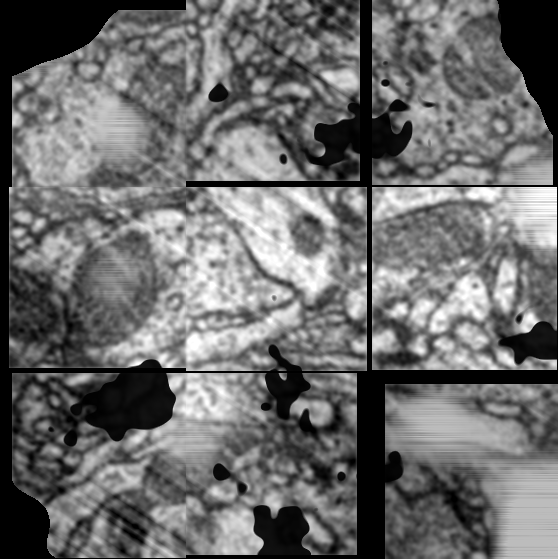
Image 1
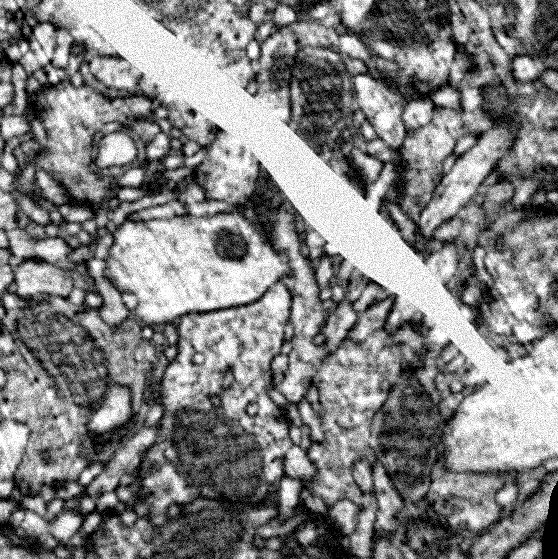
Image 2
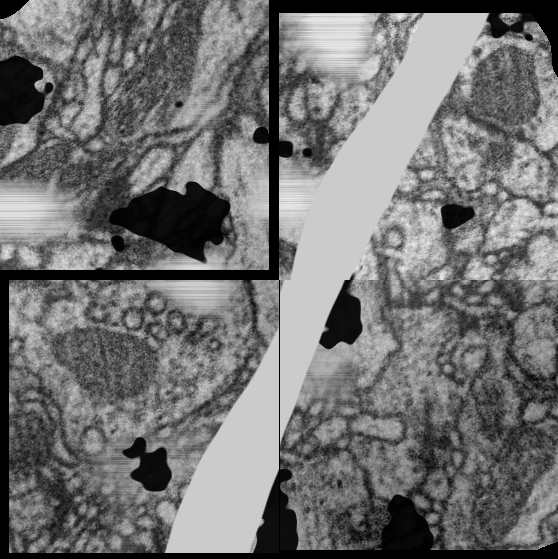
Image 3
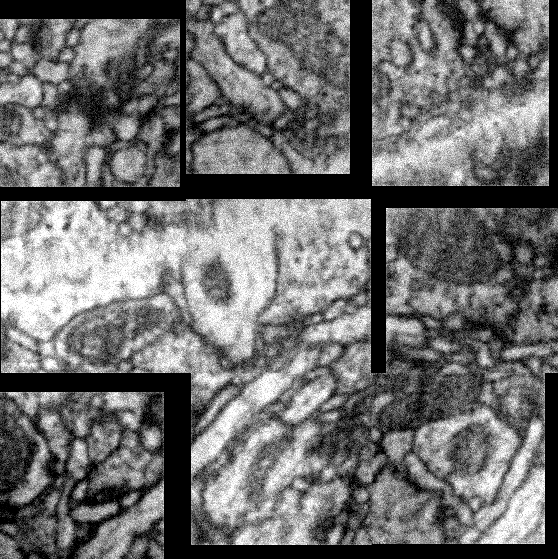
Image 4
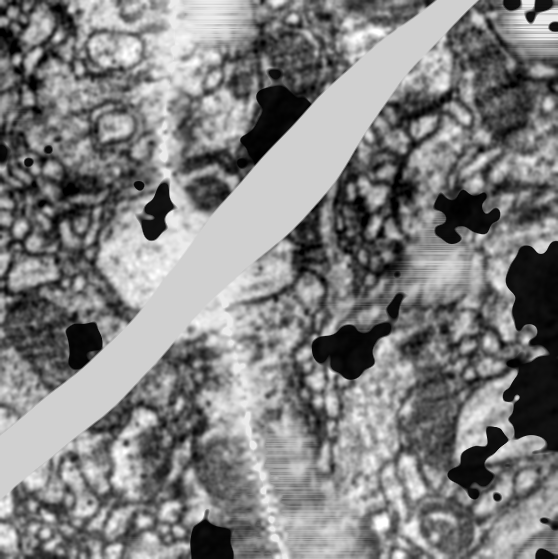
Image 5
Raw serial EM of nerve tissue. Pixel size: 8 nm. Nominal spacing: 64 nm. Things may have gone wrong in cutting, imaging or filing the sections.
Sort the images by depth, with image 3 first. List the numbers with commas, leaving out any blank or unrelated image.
3, 4, 1, 2, 5

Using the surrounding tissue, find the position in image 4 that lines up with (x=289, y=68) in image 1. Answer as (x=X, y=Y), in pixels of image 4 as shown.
(x=166, y=124)

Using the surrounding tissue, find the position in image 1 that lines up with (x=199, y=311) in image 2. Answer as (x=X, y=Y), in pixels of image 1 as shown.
(x=228, y=220)

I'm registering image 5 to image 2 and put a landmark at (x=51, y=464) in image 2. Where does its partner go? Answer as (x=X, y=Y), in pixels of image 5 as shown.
(x=78, y=484)

